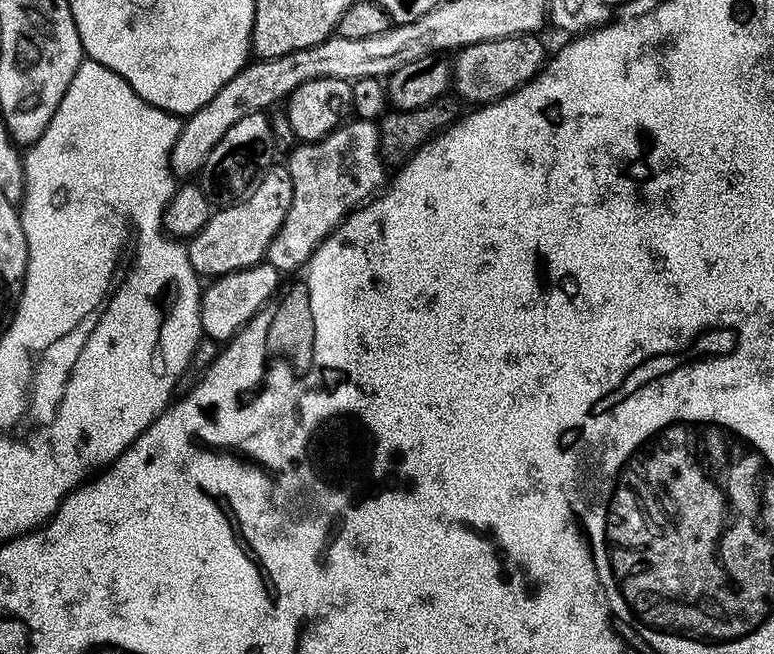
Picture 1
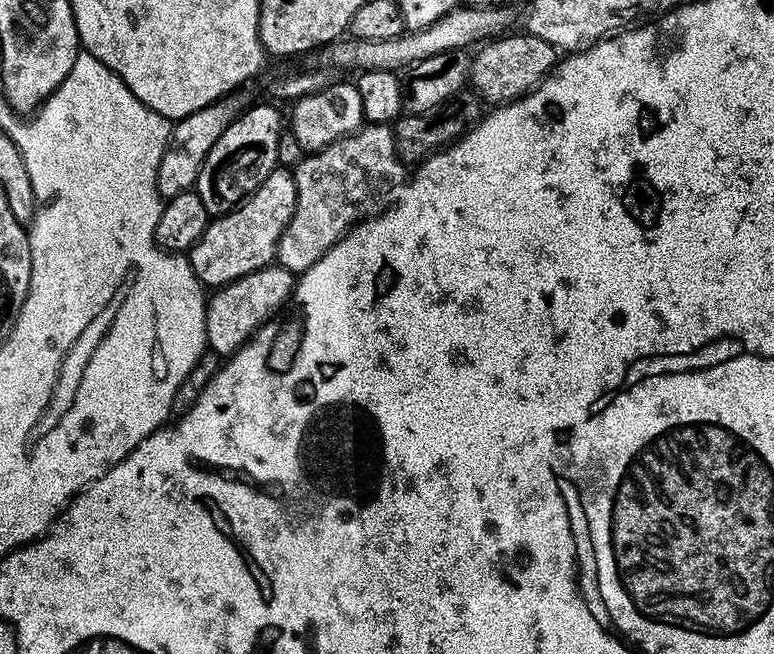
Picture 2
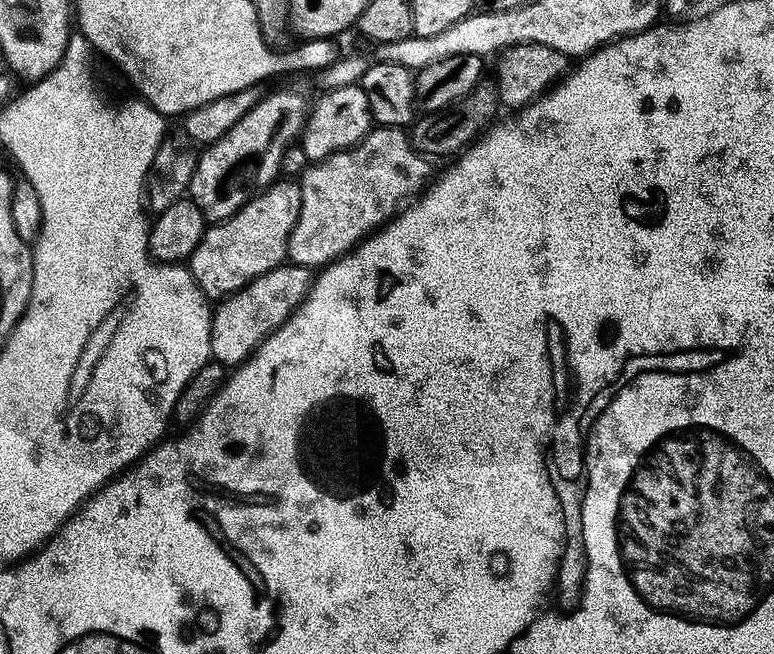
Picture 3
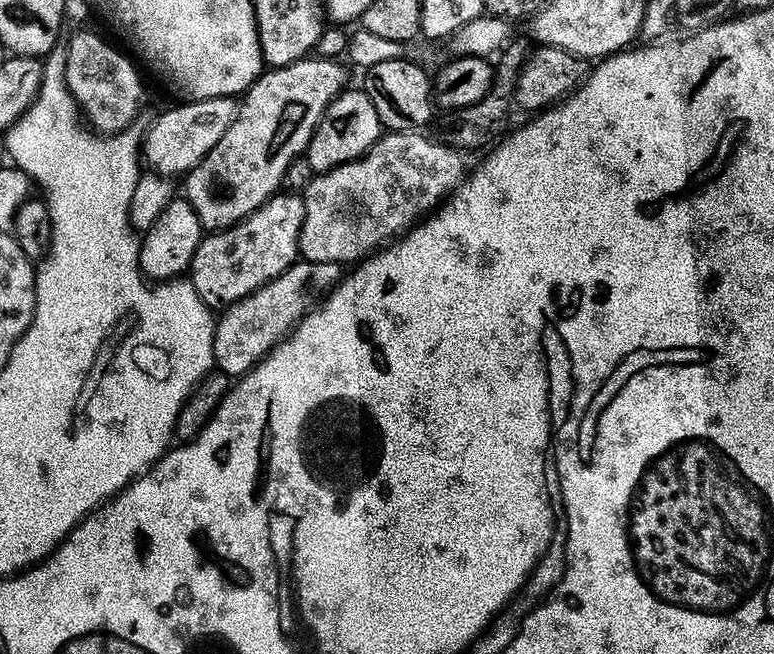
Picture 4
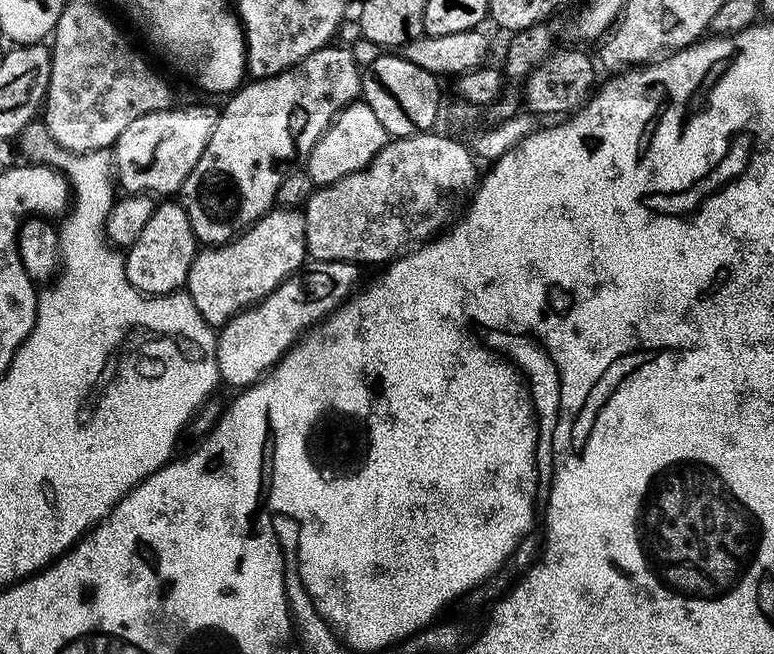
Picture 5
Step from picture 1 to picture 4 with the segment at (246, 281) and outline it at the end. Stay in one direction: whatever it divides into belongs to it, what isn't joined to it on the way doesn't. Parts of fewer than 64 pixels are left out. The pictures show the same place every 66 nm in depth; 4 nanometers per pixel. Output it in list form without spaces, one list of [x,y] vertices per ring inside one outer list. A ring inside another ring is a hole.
[[[300,258],[285,272],[278,274],[278,278],[254,290],[254,294],[223,309],[215,321],[212,355],[215,367],[231,378],[245,376],[304,319],[307,313],[319,305],[341,279],[341,265],[334,262],[310,262]]]

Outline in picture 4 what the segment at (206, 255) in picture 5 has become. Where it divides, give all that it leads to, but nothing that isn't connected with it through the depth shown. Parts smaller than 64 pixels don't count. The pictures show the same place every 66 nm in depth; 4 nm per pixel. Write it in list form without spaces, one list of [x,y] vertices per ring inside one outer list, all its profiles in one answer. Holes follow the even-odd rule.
[[[280,190],[234,226],[201,236],[186,273],[194,290],[198,290],[198,298],[202,298],[208,308],[223,310],[278,278],[278,274],[285,272],[298,259],[305,214],[303,195]]]

